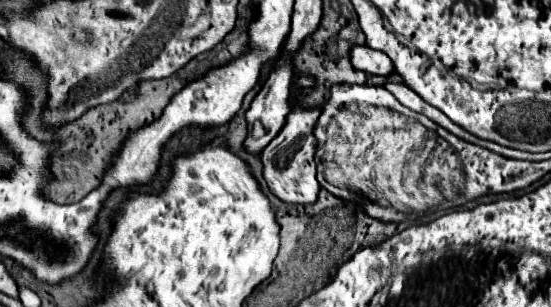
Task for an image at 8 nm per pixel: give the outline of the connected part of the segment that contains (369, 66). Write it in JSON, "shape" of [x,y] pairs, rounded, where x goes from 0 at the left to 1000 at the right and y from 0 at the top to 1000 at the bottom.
{"shape":[[[642,150],[635,182],[639,182],[639,215],[664,241],[708,248],[715,235],[715,208],[697,169],[675,163],[668,150]]]}

